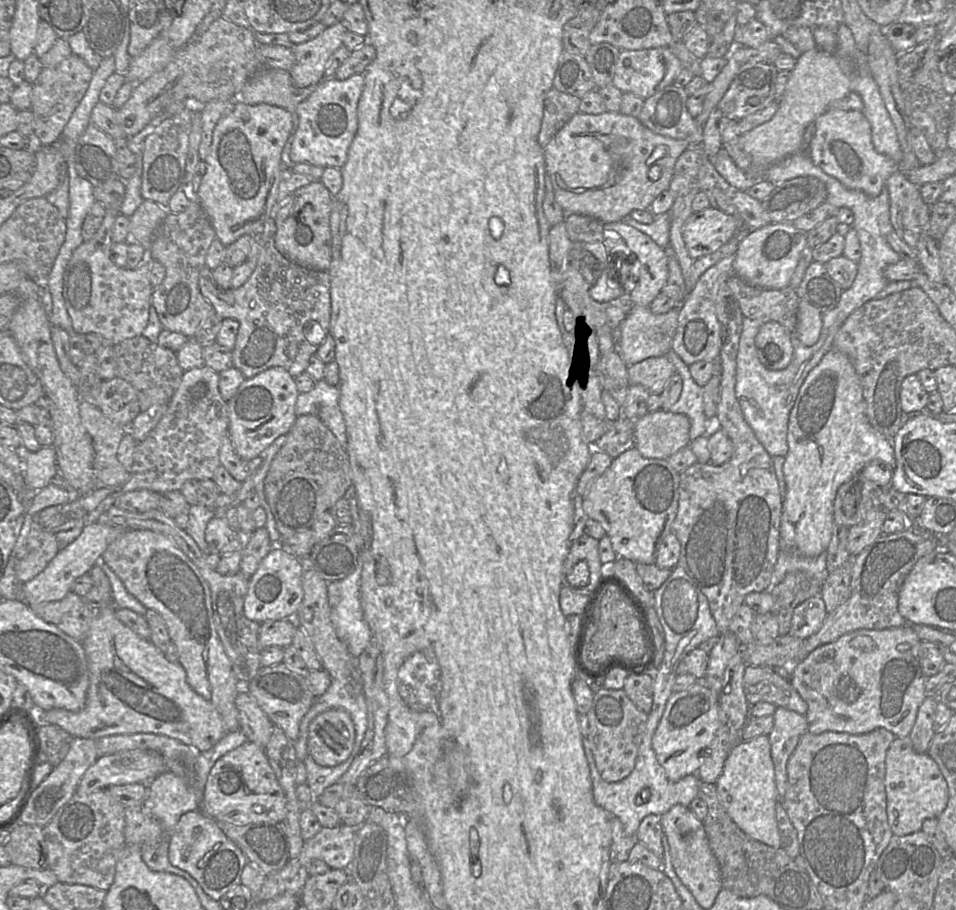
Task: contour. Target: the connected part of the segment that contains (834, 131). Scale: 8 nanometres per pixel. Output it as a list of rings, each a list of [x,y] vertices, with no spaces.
[[[826,110],[814,122],[815,133],[807,154],[812,162],[844,186],[870,197],[878,196],[886,180],[900,170],[899,162],[876,151],[871,126],[862,111]]]

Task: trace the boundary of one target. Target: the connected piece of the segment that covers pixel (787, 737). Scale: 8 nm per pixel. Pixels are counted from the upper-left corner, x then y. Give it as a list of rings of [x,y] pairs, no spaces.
[[[776,707],[773,721],[773,728],[768,738],[777,794],[782,803],[787,788],[787,763],[800,738],[807,731],[807,720],[805,715],[784,707]]]

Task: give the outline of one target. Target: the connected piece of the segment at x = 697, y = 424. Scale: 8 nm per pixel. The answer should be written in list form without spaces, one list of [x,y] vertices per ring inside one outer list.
[[[670,349],[666,357],[674,365],[675,370],[682,380],[682,389],[678,400],[668,409],[671,413],[680,413],[688,417],[690,423],[690,441],[704,435],[707,430],[709,420],[704,415],[703,410],[703,388],[699,386],[691,377],[689,366]]]

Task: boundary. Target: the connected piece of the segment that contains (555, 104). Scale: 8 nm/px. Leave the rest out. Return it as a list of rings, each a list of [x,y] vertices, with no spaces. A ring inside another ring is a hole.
[[[552,87],[544,100],[544,115],[538,135],[542,148],[551,141],[555,134],[578,112],[581,99]]]

